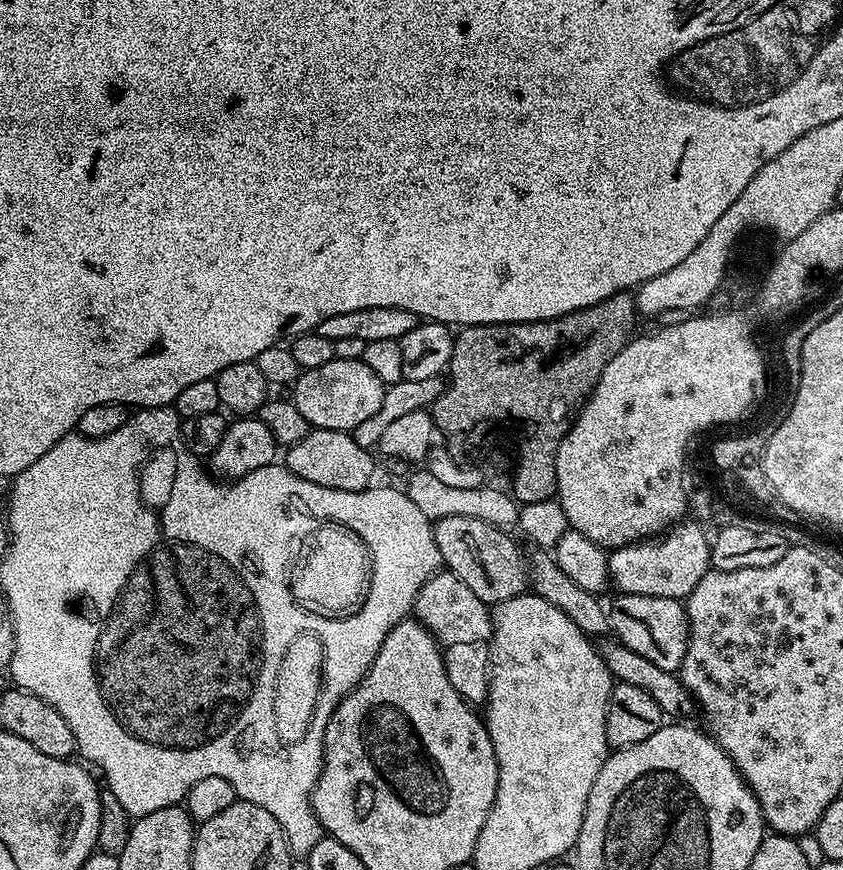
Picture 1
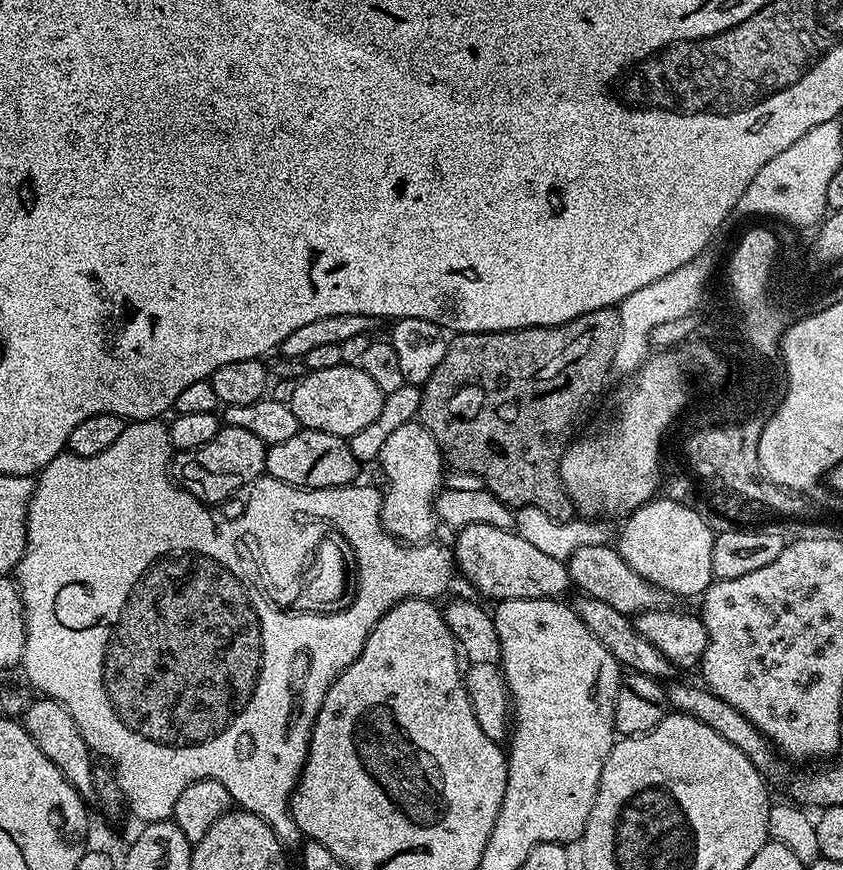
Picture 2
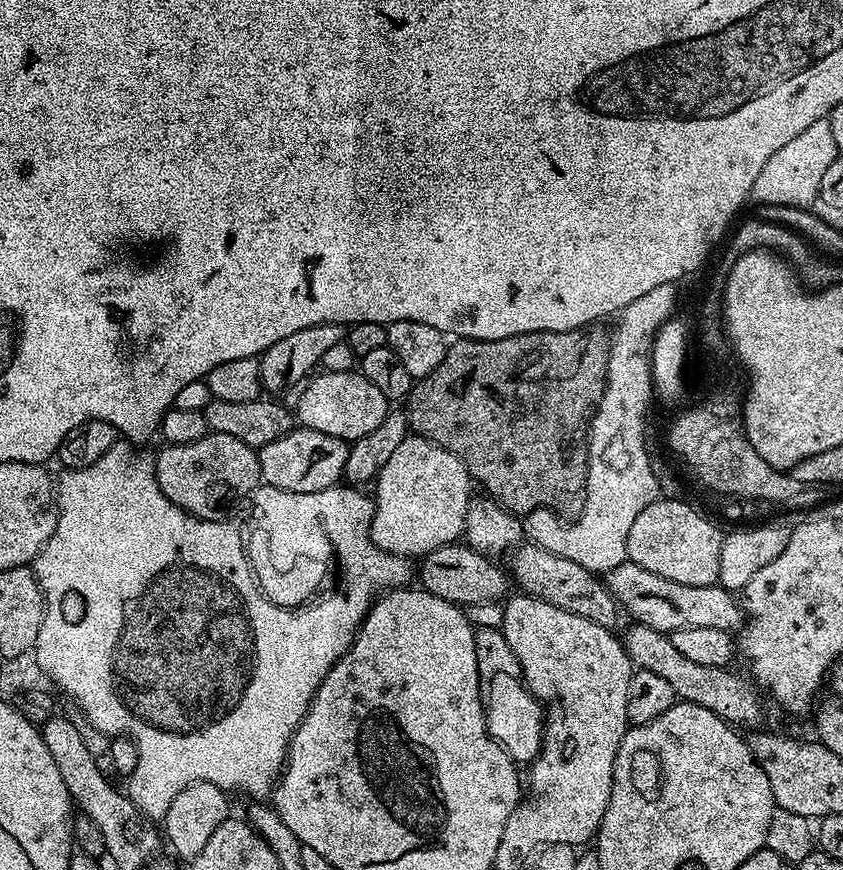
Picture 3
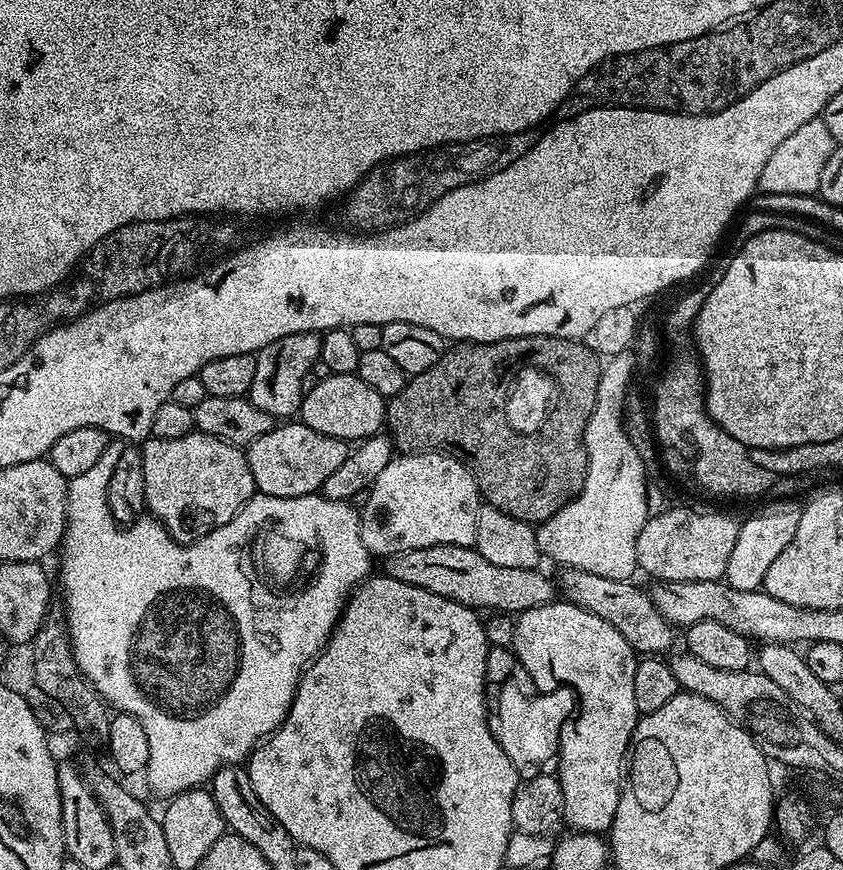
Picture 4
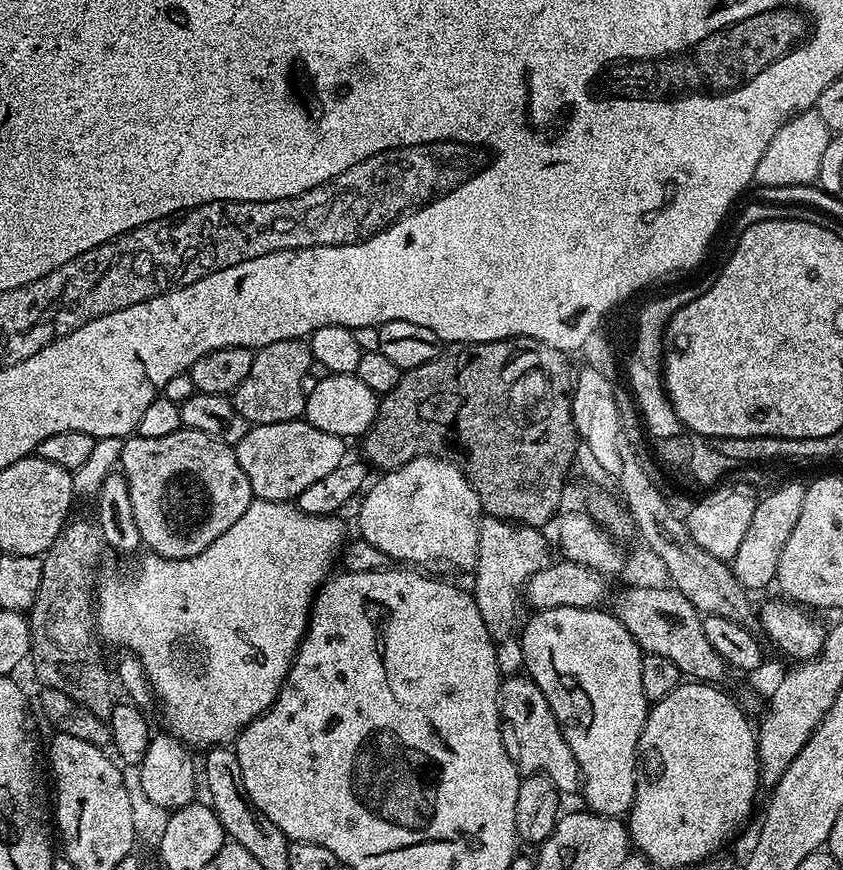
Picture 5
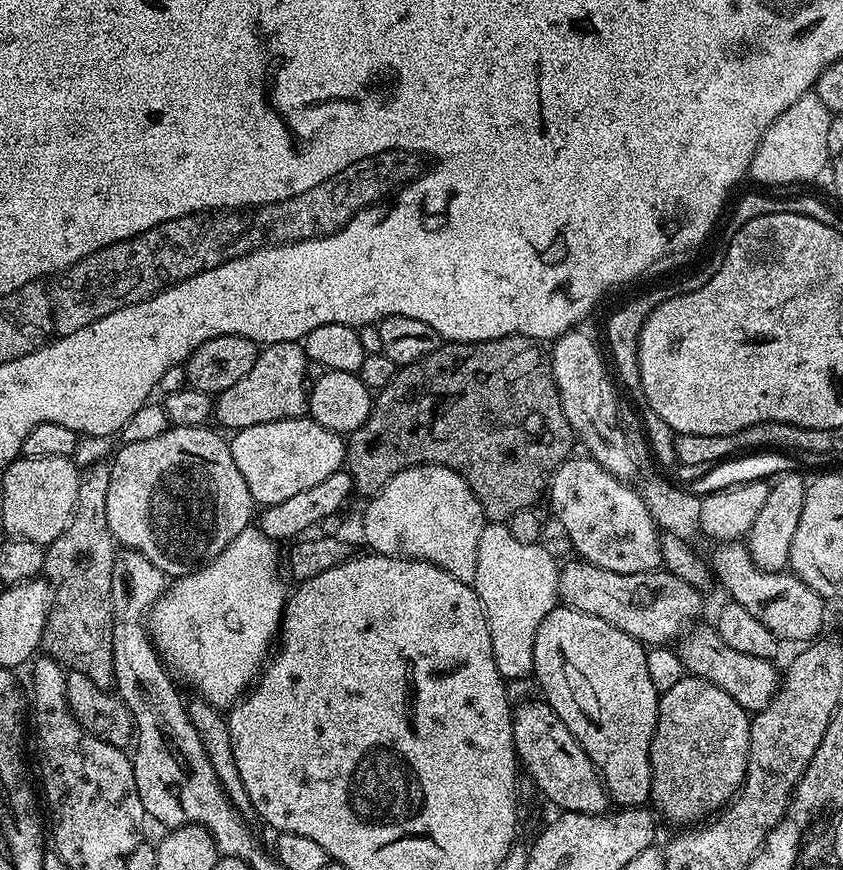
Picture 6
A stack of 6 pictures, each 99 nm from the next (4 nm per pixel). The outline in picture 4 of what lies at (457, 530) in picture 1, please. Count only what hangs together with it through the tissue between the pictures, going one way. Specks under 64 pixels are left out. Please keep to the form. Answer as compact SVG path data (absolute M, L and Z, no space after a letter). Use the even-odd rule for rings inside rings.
M567 566L559 569L558 592L567 603L578 606L598 618L602 622L610 622L626 642L638 654L664 654L678 636L674 633L673 625L669 624L662 614L654 606L651 595L644 592L632 580L615 580L614 578L602 578L602 574L590 574L590 570L578 570Z

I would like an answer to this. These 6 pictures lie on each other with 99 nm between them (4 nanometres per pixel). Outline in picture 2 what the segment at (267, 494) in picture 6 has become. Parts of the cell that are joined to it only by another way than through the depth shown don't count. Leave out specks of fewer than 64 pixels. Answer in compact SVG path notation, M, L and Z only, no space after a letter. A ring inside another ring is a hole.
M301 430L286 442L268 445L265 473L278 482L286 482L299 488L342 488L357 479L358 461L350 450L347 439L322 430Z

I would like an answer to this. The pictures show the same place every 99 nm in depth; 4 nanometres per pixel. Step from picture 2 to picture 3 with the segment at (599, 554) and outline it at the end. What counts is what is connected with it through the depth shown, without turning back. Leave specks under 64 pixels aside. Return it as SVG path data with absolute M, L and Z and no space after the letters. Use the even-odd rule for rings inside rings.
M631 562L614 566L614 570L606 573L606 583L616 603L627 615L628 612L632 615L635 623L645 624L659 632L671 634L683 628L703 626L735 633L746 620L741 601L727 588L720 587L719 583L682 586L682 582L670 582L670 578L650 574L650 570L642 570L642 566Z

